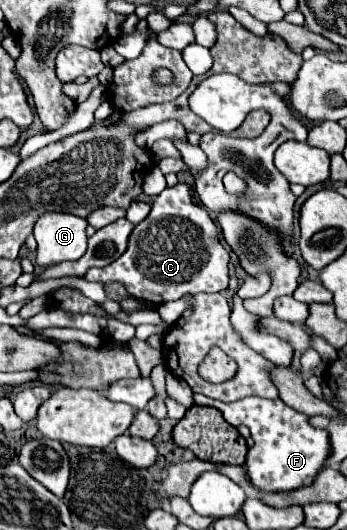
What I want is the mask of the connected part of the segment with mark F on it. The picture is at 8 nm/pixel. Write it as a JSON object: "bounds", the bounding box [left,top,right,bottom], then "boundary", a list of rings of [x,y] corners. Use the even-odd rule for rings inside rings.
{"bounds":[195,394,329,492],"boundary":[[[195,394],[195,404],[205,404],[217,408],[223,418],[233,424],[245,424],[251,430],[251,438],[255,440],[253,448],[247,452],[245,468],[249,472],[251,482],[267,492],[287,492],[299,486],[307,486],[313,482],[315,474],[325,466],[325,458],[329,456],[329,438],[325,430],[313,428],[309,418],[301,412],[295,412],[285,402],[269,400],[269,398],[241,398],[237,402],[225,404],[219,400],[211,400],[203,394]]]}

